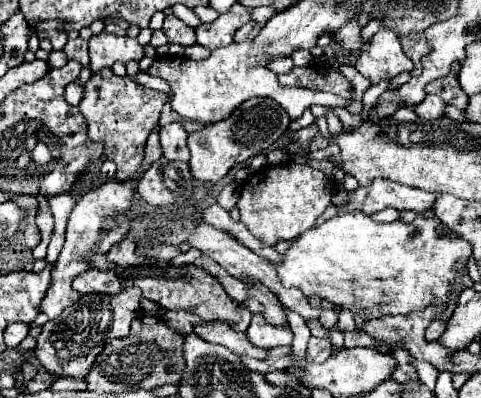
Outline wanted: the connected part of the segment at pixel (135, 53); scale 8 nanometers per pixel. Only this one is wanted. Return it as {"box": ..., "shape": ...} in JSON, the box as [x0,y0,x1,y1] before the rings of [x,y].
{"box":[90,31,144,73],"shape":[[[106,31],[90,37],[92,73],[98,73],[104,67],[112,67],[116,61],[128,63],[128,61],[140,61],[142,57],[144,57],[144,49],[132,37],[120,37]]]}

